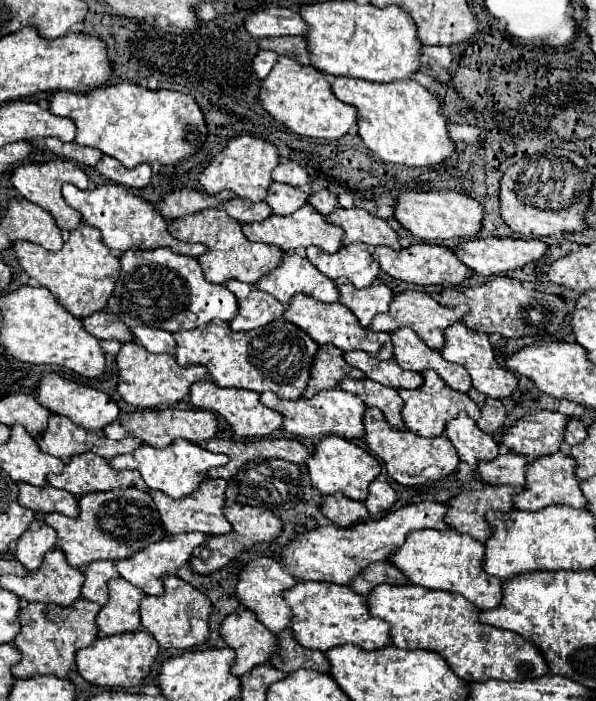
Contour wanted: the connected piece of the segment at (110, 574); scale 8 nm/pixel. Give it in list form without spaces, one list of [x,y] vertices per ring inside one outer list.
[[[92,561],[90,565],[86,565],[86,569],[82,569],[82,573],[82,597],[92,603],[104,605],[108,601],[108,581],[118,577],[118,573],[114,573],[114,561]]]

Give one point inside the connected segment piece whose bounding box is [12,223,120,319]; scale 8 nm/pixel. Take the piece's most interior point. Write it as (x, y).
(81, 275)

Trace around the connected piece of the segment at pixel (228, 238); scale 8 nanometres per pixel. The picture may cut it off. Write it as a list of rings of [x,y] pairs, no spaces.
[[[202,209],[192,213],[190,217],[178,217],[178,221],[170,221],[168,229],[172,237],[186,241],[186,243],[202,243],[208,251],[202,257],[196,257],[202,265],[204,279],[210,283],[226,283],[230,279],[238,279],[244,283],[256,283],[268,271],[278,267],[282,259],[282,251],[274,245],[266,243],[252,243],[244,237],[242,225],[228,217],[222,209]]]

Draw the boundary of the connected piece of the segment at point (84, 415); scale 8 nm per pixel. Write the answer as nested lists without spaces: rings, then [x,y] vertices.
[[[48,373],[46,377],[42,377],[38,381],[38,395],[36,395],[38,403],[42,403],[46,409],[50,409],[56,415],[64,415],[70,421],[74,421],[76,425],[84,427],[84,429],[92,429],[92,431],[102,431],[106,425],[110,425],[112,421],[116,421],[120,409],[118,405],[104,393],[80,383],[74,383],[70,379],[60,377],[58,373]]]

